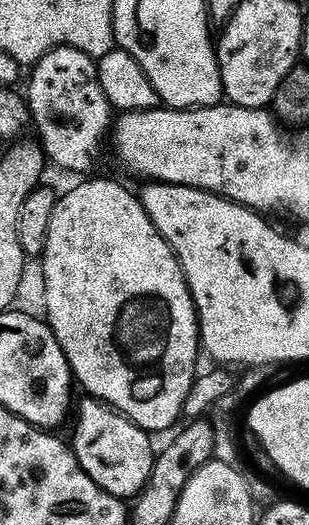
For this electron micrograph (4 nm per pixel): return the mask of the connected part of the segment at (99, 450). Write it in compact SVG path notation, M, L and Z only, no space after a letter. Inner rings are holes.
M84 398L76 401L71 447L79 466L103 491L118 498L136 497L151 474L155 448L149 445L150 433L130 422L108 404Z

